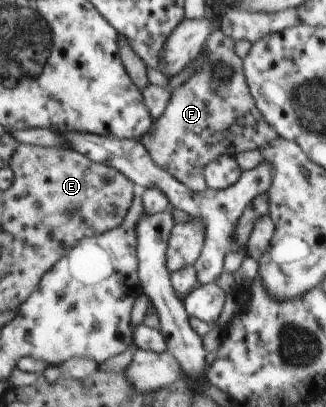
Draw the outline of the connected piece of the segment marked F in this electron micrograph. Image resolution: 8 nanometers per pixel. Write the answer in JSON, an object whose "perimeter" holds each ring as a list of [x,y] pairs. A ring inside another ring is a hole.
{"perimeter":[[[216,29],[202,50],[203,62],[197,64],[196,72],[187,82],[173,89],[163,115],[140,139],[151,160],[195,194],[208,189],[203,168],[212,159],[221,154],[235,157],[245,150],[259,150],[277,137],[277,132],[269,128],[255,106],[244,76],[243,60],[235,53],[235,42]],[[215,64],[227,64],[233,74],[227,80],[219,80],[215,76]]]}

